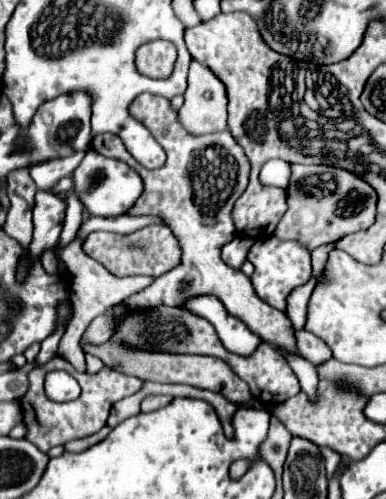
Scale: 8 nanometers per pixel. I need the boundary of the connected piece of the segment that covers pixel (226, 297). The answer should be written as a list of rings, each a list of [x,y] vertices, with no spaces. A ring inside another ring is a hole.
[[[160,97],[160,127],[152,127],[152,135],[156,137],[156,141],[164,147],[164,151],[168,155],[166,165],[156,171],[144,169],[126,151],[124,143],[116,135],[110,135],[110,133],[94,135],[91,148],[96,149],[104,157],[112,157],[112,159],[128,163],[142,177],[144,191],[126,215],[156,215],[156,217],[160,217],[172,229],[174,237],[178,239],[178,245],[182,249],[182,261],[178,267],[174,267],[166,275],[158,277],[144,291],[130,295],[120,305],[108,309],[100,317],[96,317],[88,325],[82,339],[92,345],[106,343],[116,333],[116,327],[120,325],[120,317],[128,311],[144,311],[144,309],[152,309],[152,307],[160,307],[160,305],[184,307],[184,303],[190,297],[212,295],[224,303],[224,309],[228,311],[228,315],[244,321],[244,325],[252,333],[256,333],[264,343],[270,343],[272,347],[280,349],[284,353],[296,355],[298,349],[296,349],[294,327],[292,327],[290,319],[286,317],[286,313],[266,305],[254,293],[250,277],[246,277],[240,269],[228,267],[220,259],[220,249],[224,247],[224,243],[228,243],[228,239],[236,237],[234,223],[232,223],[232,207],[234,207],[236,199],[244,193],[244,189],[248,185],[248,177],[250,177],[250,163],[248,163],[248,157],[244,155],[244,149],[236,143],[236,139],[230,135],[230,131],[216,133],[216,137],[214,135],[198,137],[198,135],[184,131],[184,127],[178,121],[178,111],[172,109],[170,101],[164,97]],[[228,201],[230,201],[230,213],[228,211],[224,211],[224,213],[230,217],[230,223],[228,221],[220,223],[218,219],[222,217],[222,209],[228,205]]]

